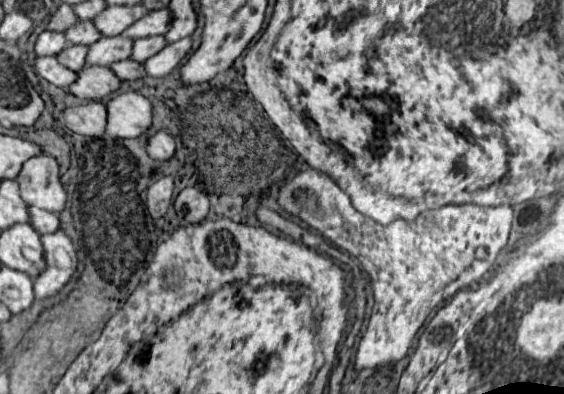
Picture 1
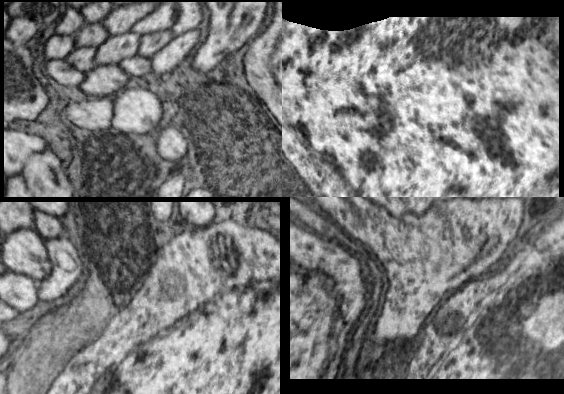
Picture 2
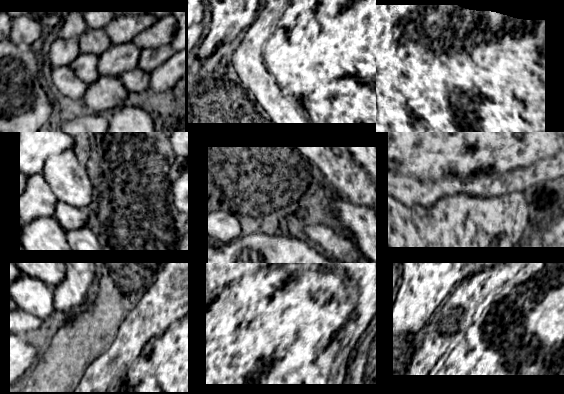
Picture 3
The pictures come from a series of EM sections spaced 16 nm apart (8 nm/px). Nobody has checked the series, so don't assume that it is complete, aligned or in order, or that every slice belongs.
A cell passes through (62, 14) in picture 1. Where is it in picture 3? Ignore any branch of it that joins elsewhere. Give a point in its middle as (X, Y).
(74, 25)

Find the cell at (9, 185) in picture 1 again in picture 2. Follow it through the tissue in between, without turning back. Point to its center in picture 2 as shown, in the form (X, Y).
(13, 211)

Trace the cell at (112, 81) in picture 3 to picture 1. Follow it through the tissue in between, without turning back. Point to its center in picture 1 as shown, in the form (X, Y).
(94, 83)

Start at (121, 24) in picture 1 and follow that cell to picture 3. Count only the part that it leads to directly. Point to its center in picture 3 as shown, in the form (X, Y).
(120, 30)

